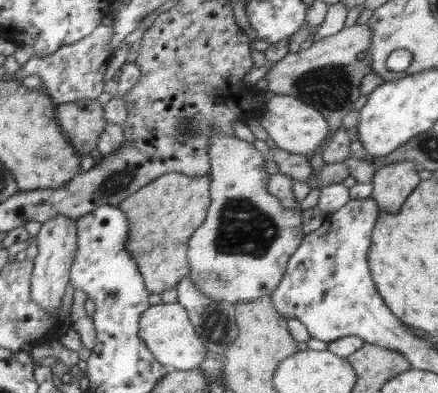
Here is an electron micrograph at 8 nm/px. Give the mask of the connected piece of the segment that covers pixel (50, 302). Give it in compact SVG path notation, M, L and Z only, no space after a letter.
M56 215L53 219L48 219L42 223L36 235L36 243L38 255L34 258L30 295L39 308L52 314L53 310L61 306L67 283L70 282L70 269L77 251L76 218Z

